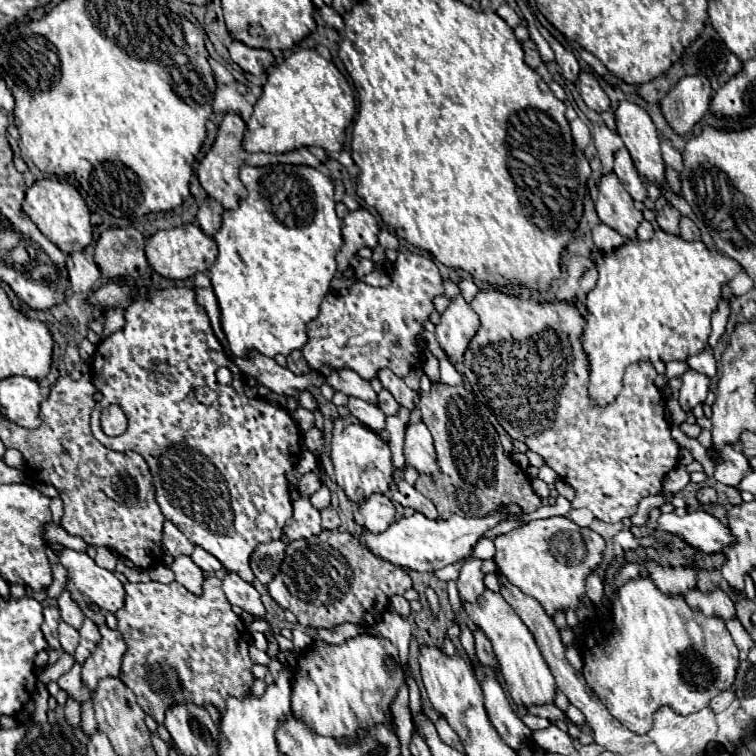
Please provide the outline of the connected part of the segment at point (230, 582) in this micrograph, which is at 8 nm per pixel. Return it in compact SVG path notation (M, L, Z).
M227 573L227 577L223 579L223 591L231 605L241 607L243 611L247 611L253 617L253 623L249 627L251 631L261 631L261 633L271 631L271 625L263 619L267 615L267 611L261 603L261 595L257 593L257 589L253 585L243 581L235 573Z

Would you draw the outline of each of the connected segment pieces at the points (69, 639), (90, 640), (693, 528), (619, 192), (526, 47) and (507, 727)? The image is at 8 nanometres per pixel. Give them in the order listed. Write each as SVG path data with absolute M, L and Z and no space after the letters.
M59 623L59 641L61 641L61 647L65 653L73 653L77 643L79 643L79 633L77 629L73 629L71 625L67 623Z
M85 619L85 623L83 623L83 627L79 629L79 633L81 633L83 643L87 643L87 645L91 645L91 647L95 647L95 645L101 641L101 633L99 633L97 625L95 625L91 619Z
M703 509L681 517L675 513L665 513L659 517L659 529L683 537L689 545L705 553L721 553L737 541L727 525Z
M609 173L599 183L599 199L595 203L599 219L615 229L619 235L633 239L635 229L643 221L639 209L635 209L631 195L625 191L615 173Z
M525 41L525 43L521 43L521 47L523 47L523 51L525 51L525 63L527 63L531 69L537 69L543 61L541 61L541 57L539 57L539 51L537 51L535 43L533 43L533 41Z
M487 677L481 683L481 689L485 695L487 715L493 723L493 727L497 729L497 733L503 737L503 741L517 753L521 747L531 745L531 729L513 713L501 685L495 679Z

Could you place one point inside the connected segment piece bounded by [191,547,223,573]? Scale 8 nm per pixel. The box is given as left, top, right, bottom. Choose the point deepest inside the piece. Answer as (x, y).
(206, 561)

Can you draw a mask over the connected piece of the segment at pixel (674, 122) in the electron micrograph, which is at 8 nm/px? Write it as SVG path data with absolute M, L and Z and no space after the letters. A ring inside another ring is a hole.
M703 75L683 77L661 101L661 111L677 135L689 133L695 123L709 111L711 85Z

